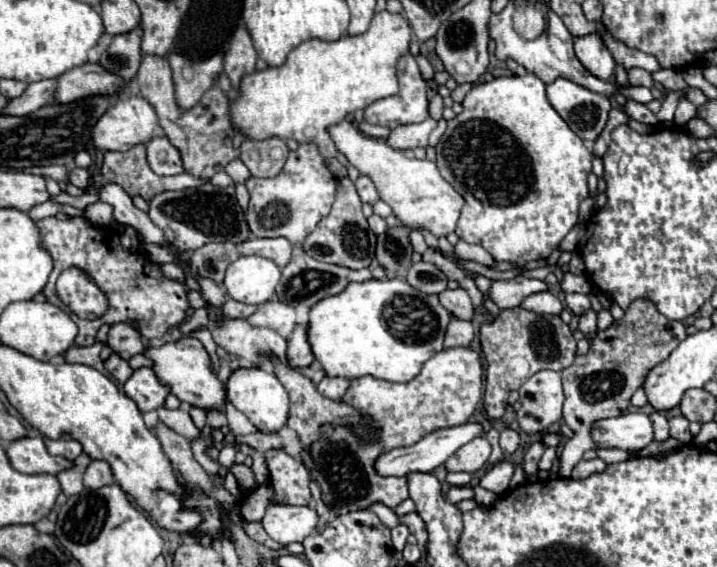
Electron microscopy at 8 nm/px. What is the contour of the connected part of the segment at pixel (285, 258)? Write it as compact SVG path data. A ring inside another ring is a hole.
M251 238L245 244L239 244L239 252L249 256L263 256L273 260L279 268L285 268L285 264L289 264L291 260L291 250L293 244L287 238Z

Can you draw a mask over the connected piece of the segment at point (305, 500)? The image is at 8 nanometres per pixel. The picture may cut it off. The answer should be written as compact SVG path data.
M279 448L267 450L265 460L269 468L269 482L275 492L271 502L307 506L311 498L309 492L311 478L307 468Z

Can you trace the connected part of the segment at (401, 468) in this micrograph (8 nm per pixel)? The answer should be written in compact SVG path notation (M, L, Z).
M465 422L459 426L451 426L451 428L441 428L435 430L431 434L427 434L425 438L421 438L417 444L407 446L407 448L397 448L393 452L387 452L385 456L379 456L377 460L377 472L381 472L381 476L407 476L411 472L433 472L437 466L445 464L445 460L459 450L463 444L485 436L485 426L481 422Z

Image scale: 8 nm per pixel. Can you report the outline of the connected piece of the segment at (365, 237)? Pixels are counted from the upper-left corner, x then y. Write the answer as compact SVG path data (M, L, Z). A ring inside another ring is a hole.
M345 176L337 182L337 198L327 218L323 218L317 228L305 238L303 242L305 254L313 256L315 260L347 266L353 270L367 268L371 260L375 258L375 234L369 230L369 224L361 212L361 200L357 196L357 190L353 188L353 182Z

